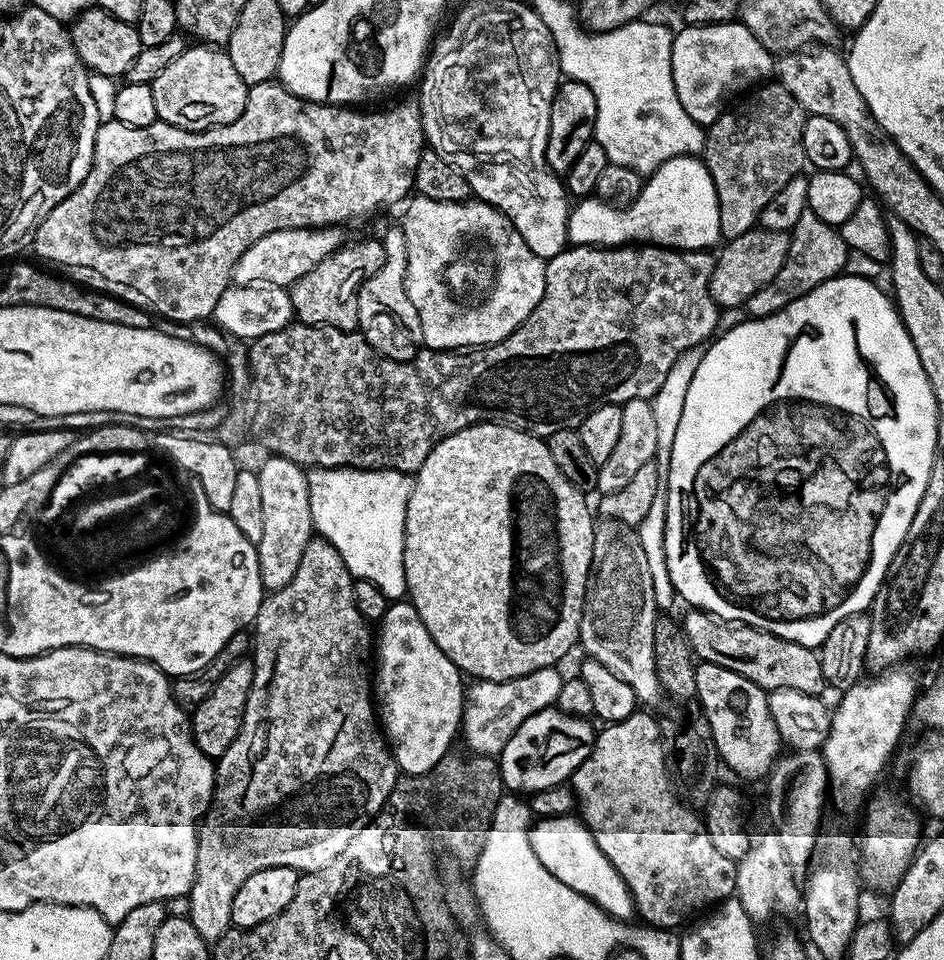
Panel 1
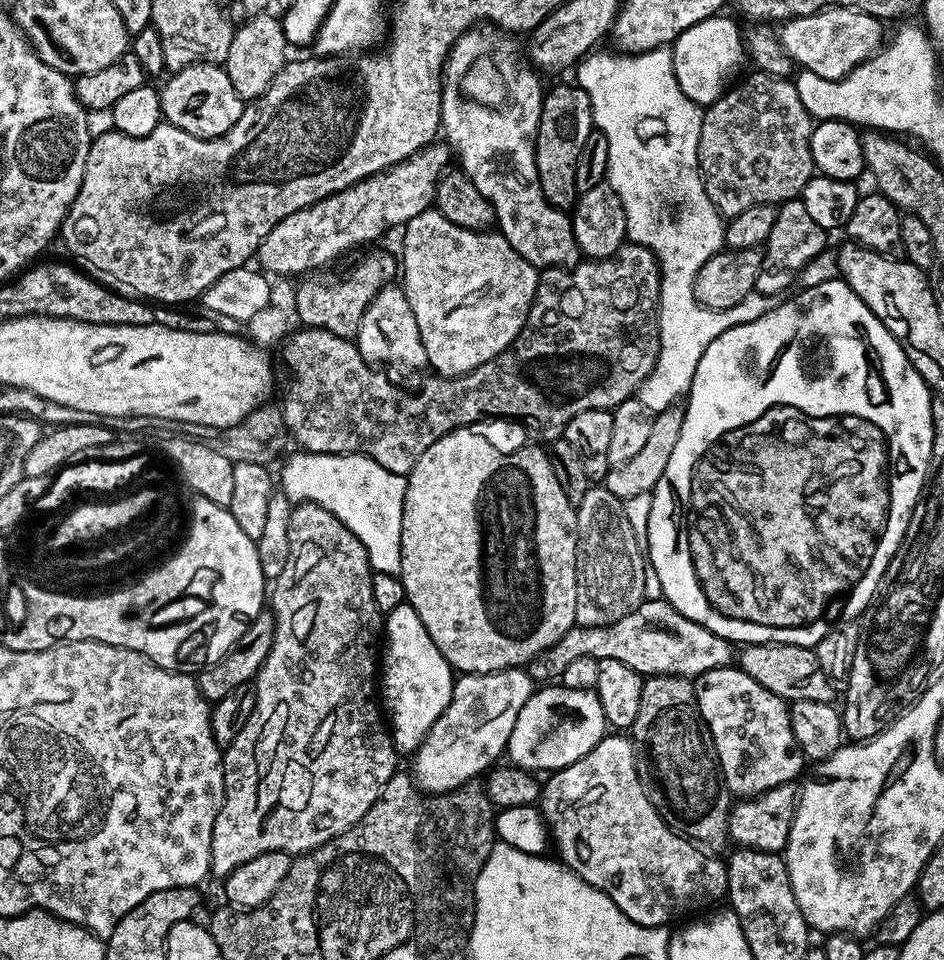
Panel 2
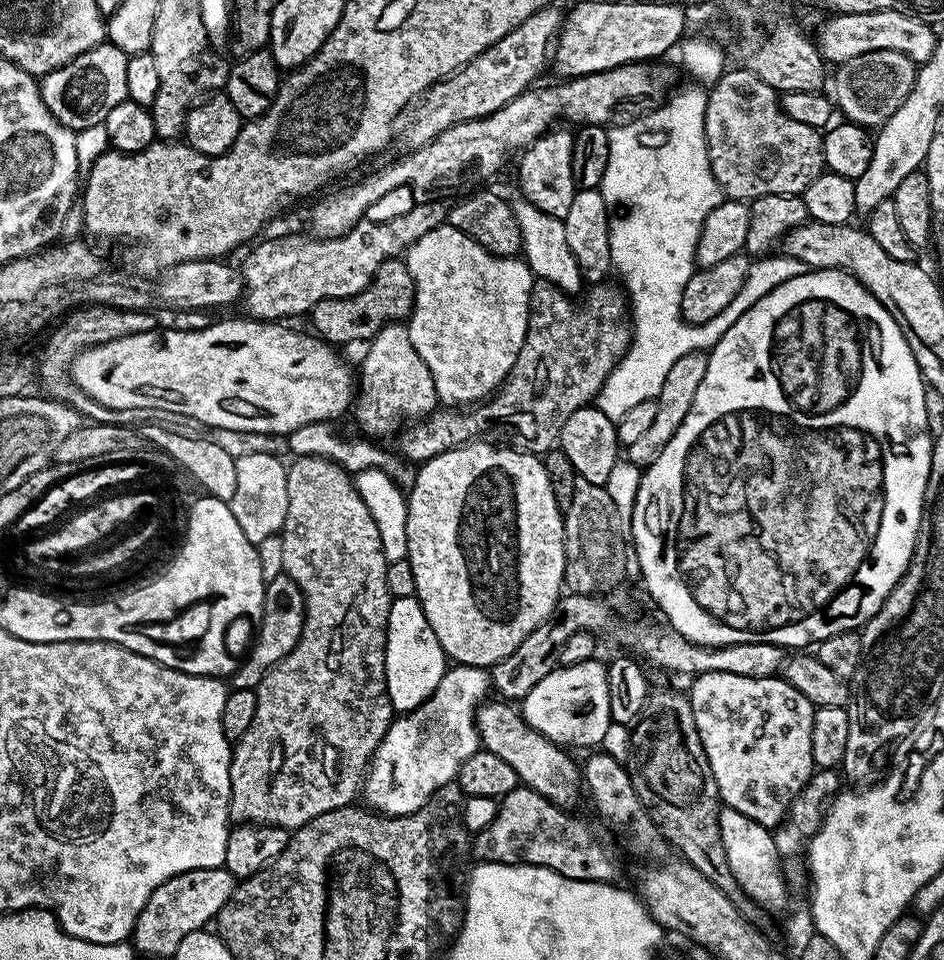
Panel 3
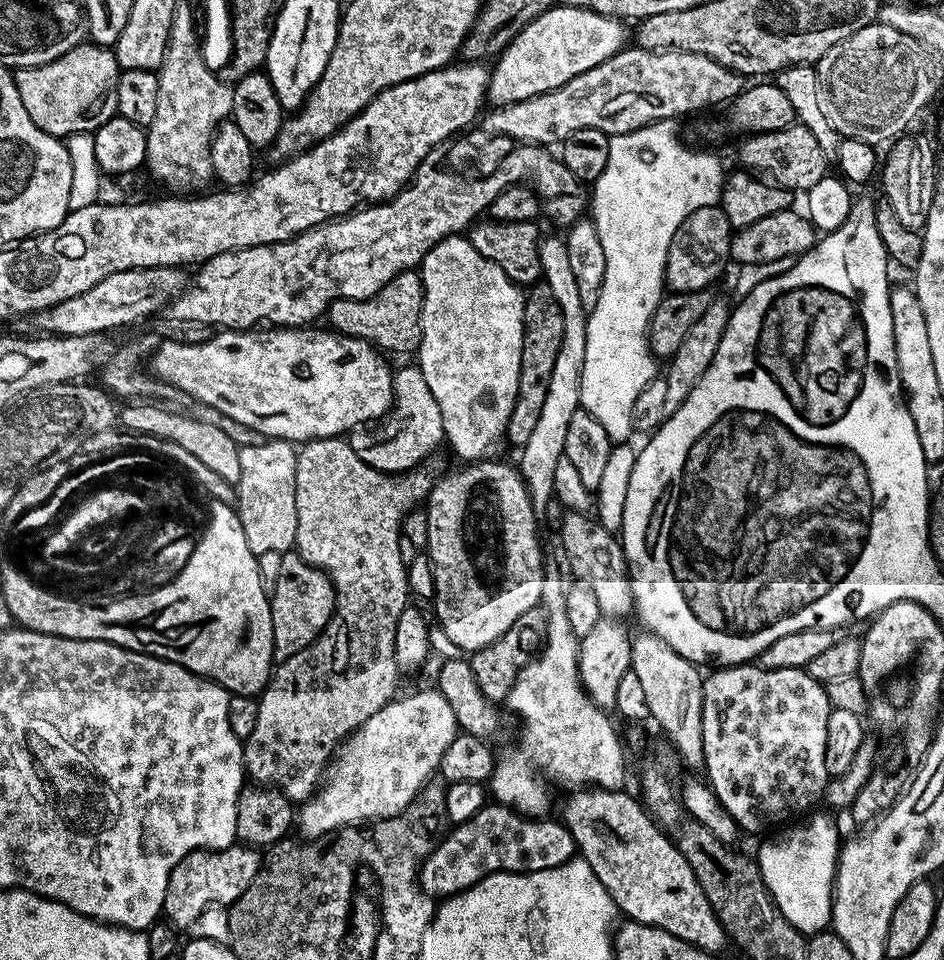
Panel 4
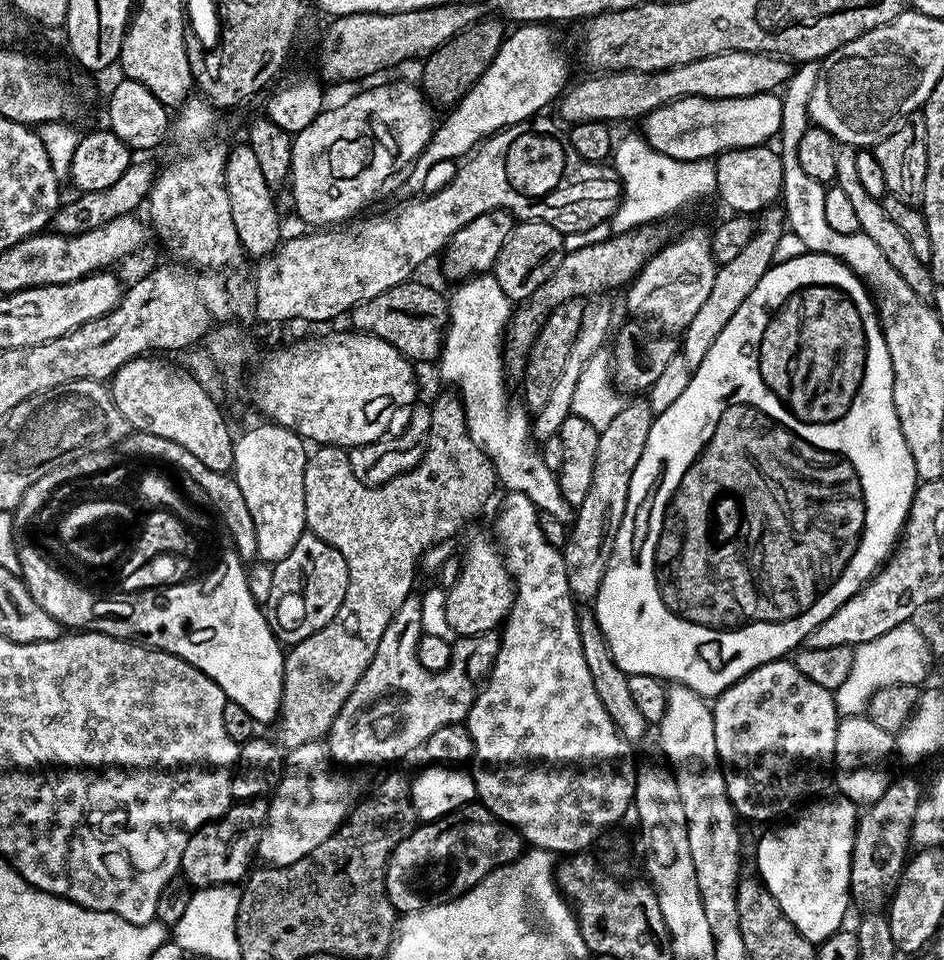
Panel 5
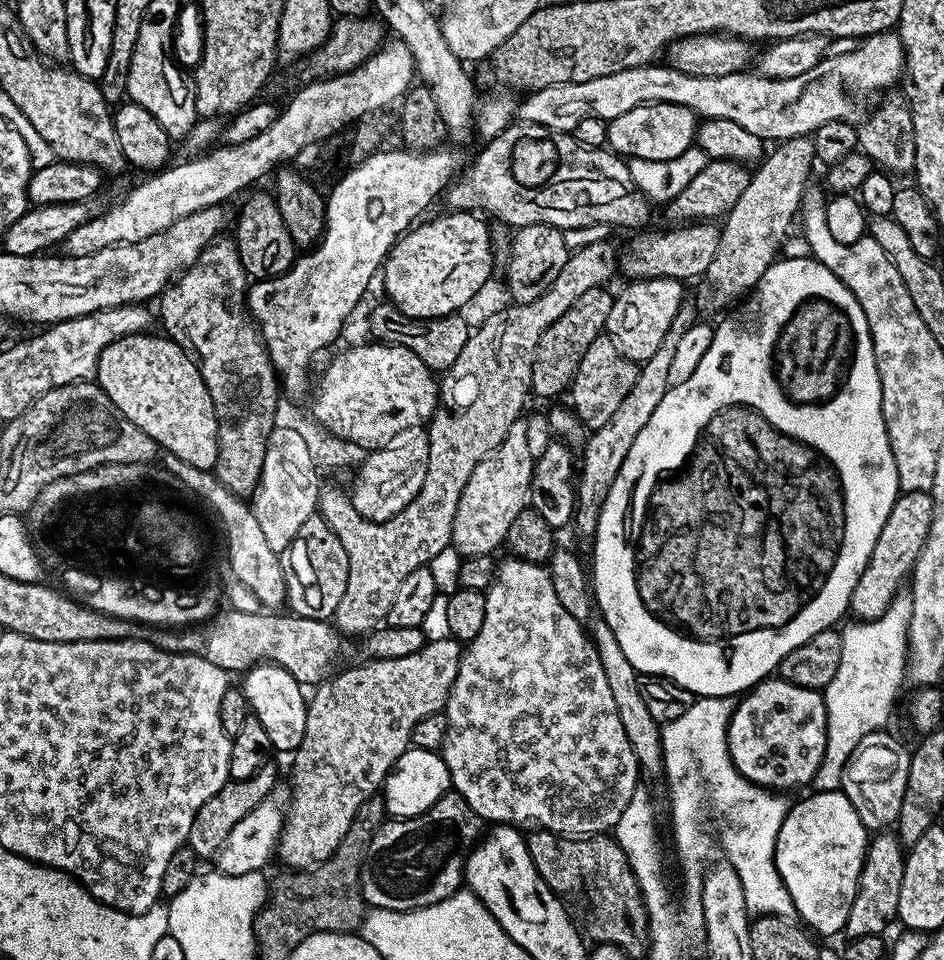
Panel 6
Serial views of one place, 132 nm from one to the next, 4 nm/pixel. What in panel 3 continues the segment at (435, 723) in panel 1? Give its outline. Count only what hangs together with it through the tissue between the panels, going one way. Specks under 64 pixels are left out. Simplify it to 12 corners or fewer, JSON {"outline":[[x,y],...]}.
{"outline":[[393,599],[386,690],[393,713],[438,690],[446,657],[420,601]]}

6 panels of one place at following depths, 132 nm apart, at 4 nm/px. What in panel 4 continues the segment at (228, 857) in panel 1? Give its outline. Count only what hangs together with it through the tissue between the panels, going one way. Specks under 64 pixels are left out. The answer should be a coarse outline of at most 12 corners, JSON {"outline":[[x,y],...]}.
{"outline":[[297,451],[294,548],[336,605],[279,661],[244,770],[293,802],[397,695],[401,524],[447,471]]}

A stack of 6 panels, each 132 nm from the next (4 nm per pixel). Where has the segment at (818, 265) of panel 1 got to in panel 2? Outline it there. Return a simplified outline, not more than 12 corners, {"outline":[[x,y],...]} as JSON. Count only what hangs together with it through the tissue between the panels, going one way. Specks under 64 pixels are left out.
{"outline":[[803,199],[776,209],[756,292],[773,298],[828,244]]}

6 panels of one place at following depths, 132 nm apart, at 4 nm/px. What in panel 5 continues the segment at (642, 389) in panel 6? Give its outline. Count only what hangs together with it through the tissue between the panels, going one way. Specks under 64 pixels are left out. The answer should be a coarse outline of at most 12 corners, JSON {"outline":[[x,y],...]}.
{"outline":[[632,401],[599,429],[594,479],[562,545],[595,601],[654,419]]}

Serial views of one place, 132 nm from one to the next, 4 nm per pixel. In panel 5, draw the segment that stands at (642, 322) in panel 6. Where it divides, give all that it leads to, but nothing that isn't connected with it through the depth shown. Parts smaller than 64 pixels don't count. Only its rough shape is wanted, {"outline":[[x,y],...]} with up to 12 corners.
{"outline":[[707,227],[666,244],[627,285],[628,308],[683,333],[718,265]]}

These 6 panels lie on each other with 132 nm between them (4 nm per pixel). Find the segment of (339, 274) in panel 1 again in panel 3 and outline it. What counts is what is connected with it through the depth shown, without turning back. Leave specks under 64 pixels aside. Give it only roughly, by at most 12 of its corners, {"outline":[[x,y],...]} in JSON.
{"outline":[[387,260],[358,294],[315,304],[311,331],[333,346],[407,321],[416,287]]}

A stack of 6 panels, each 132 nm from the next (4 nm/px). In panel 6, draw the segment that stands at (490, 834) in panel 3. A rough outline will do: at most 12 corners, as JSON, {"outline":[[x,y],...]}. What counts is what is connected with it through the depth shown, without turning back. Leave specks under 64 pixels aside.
{"outline":[[447,792],[414,818],[385,819],[360,871],[365,905],[442,904],[482,836]]}

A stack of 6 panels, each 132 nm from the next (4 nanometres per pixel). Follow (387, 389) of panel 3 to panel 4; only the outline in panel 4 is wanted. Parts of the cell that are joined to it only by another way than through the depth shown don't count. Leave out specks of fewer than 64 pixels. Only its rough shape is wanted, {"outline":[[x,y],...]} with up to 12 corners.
{"outline":[[417,365],[393,373],[390,413],[348,434],[359,460],[405,472],[443,443]]}

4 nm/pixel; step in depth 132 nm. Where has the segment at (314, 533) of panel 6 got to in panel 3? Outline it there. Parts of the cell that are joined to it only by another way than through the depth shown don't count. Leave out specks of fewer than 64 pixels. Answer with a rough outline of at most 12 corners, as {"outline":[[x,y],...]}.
{"outline":[[289,576],[264,586],[260,629],[232,688],[254,688],[300,641],[304,596]]}

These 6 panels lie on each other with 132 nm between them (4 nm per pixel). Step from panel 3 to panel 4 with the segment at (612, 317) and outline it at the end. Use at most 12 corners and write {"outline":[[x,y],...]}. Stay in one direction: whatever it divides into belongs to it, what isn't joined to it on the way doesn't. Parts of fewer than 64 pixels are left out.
{"outline":[[545,282],[524,297],[518,394],[506,433],[534,434],[563,338]]}

